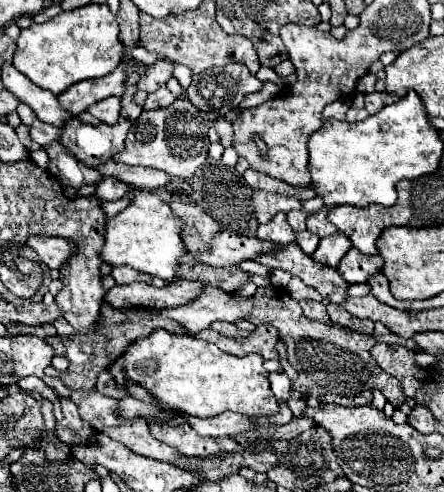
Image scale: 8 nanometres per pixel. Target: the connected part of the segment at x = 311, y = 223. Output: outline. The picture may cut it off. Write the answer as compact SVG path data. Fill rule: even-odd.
M326 207L310 213L308 219L306 219L308 231L310 231L310 233L316 233L318 237L326 237L326 235L336 233L336 227L326 219L326 215L328 215L328 209L326 209Z

